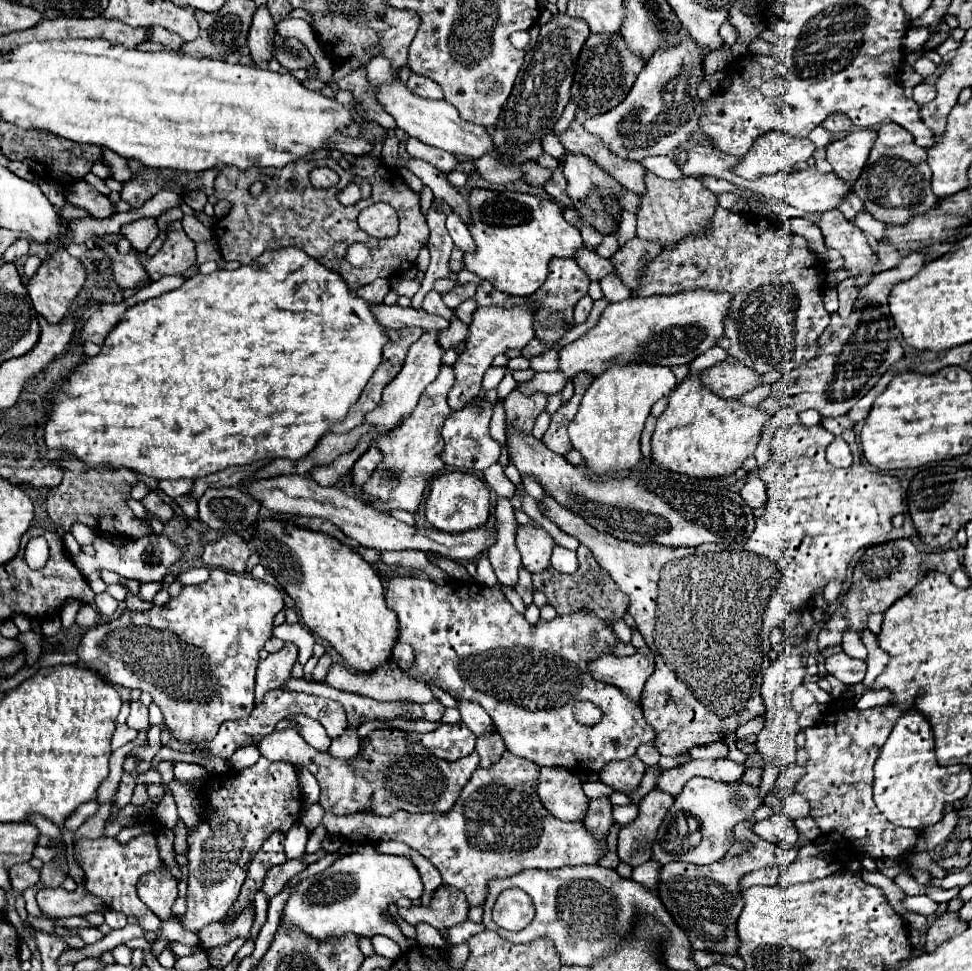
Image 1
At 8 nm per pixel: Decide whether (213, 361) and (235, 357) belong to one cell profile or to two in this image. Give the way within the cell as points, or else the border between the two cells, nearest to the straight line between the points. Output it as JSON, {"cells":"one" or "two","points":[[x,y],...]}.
{"cells":"one","points":[[224,362]]}

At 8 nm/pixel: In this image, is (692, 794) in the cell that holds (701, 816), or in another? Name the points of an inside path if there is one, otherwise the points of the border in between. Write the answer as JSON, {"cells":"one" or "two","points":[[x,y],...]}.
{"cells":"one","points":[[700,805]]}

